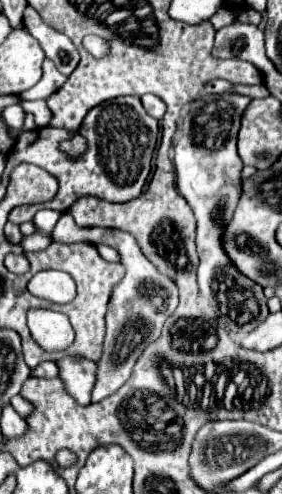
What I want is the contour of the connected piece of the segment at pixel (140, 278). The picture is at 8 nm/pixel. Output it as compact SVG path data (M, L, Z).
M69 212L62 213L60 221L52 231L52 239L58 243L90 243L94 245L110 245L120 251L122 265L126 265L126 277L114 289L108 315L106 315L106 341L104 355L98 361L98 383L91 393L91 402L98 403L108 395L116 393L130 377L132 367L144 349L160 337L164 321L176 309L176 285L166 281L166 275L158 275L158 269L144 257L140 245L130 233L122 233L116 229L79 227Z

